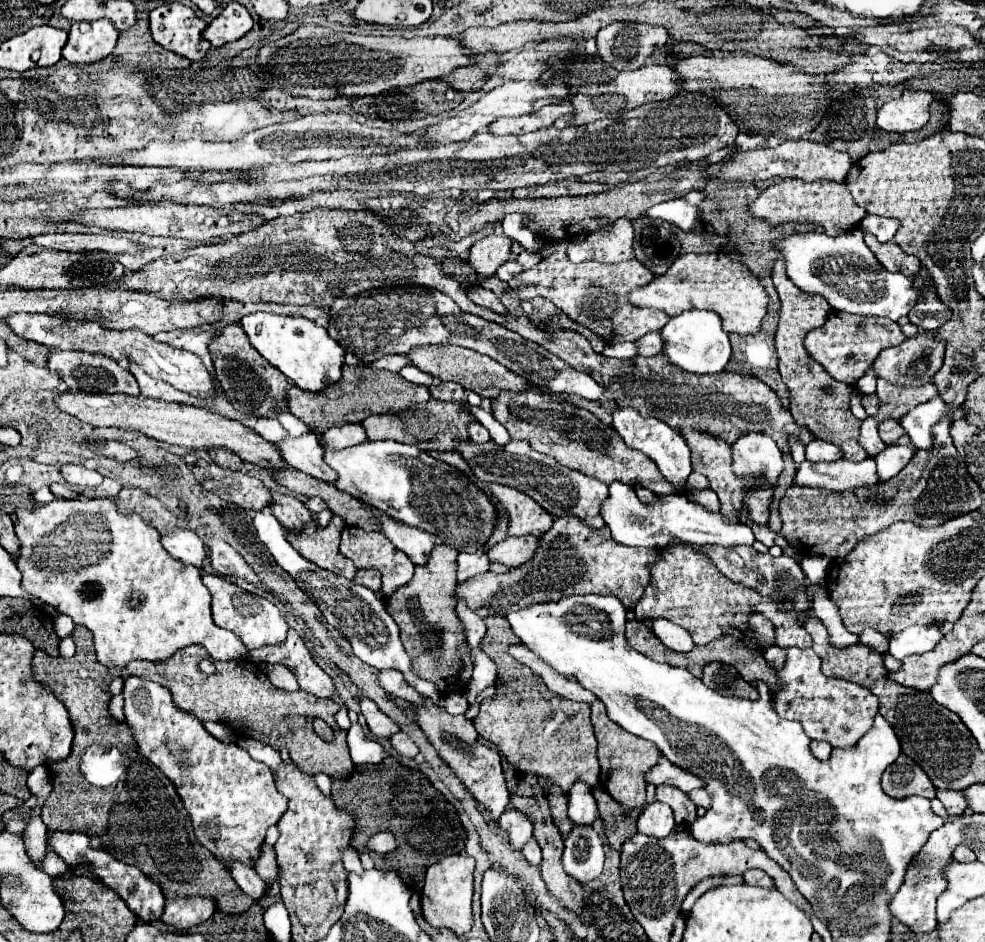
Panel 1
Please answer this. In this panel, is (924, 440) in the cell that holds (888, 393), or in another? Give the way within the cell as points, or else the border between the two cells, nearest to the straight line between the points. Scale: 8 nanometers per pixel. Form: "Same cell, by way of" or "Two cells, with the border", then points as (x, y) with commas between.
Two cells, with the border (899, 420), (904, 415), (907, 415), (908, 411), (915, 406), (938, 397)

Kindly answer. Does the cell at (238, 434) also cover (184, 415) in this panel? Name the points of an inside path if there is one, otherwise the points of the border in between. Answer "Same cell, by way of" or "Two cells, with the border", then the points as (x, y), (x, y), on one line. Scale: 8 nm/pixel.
Same cell, by way of (223, 431)

